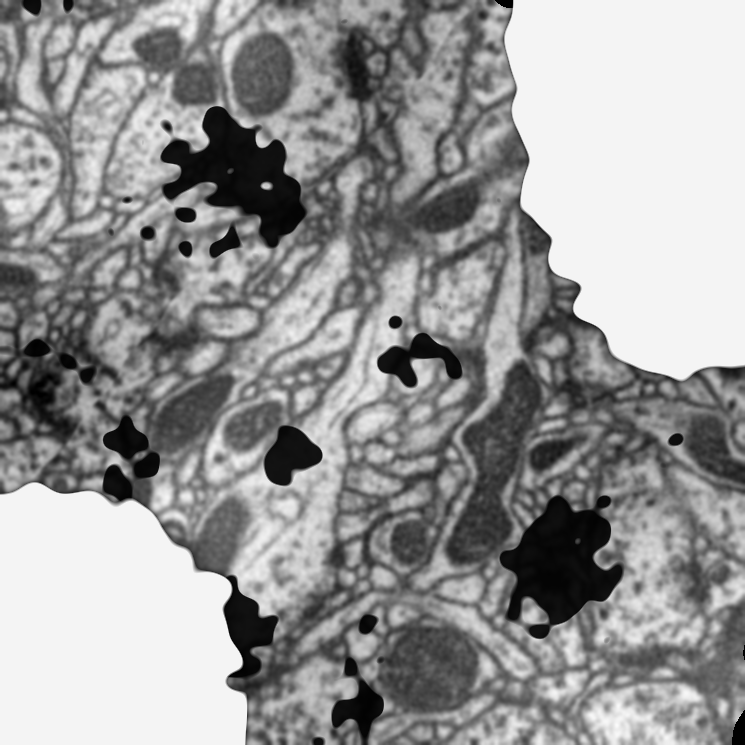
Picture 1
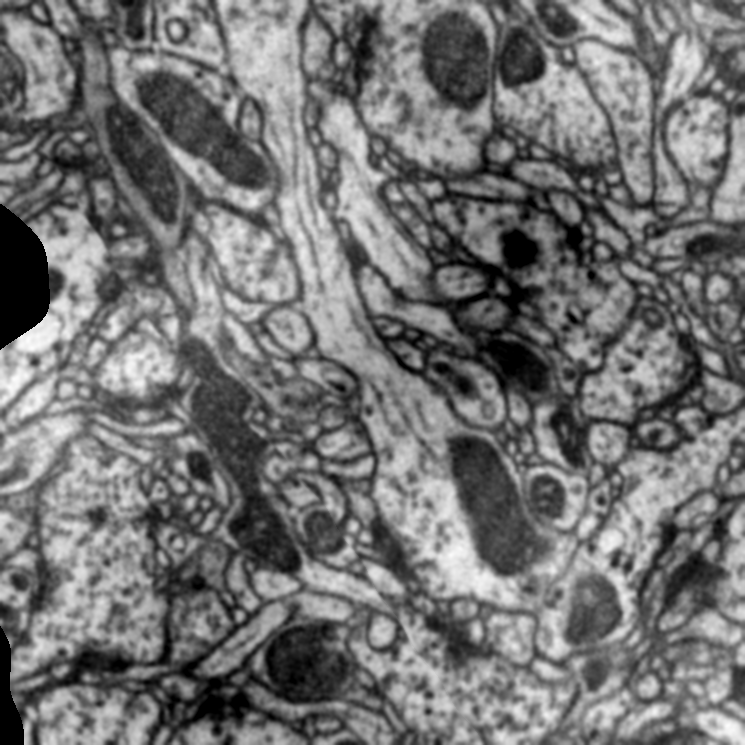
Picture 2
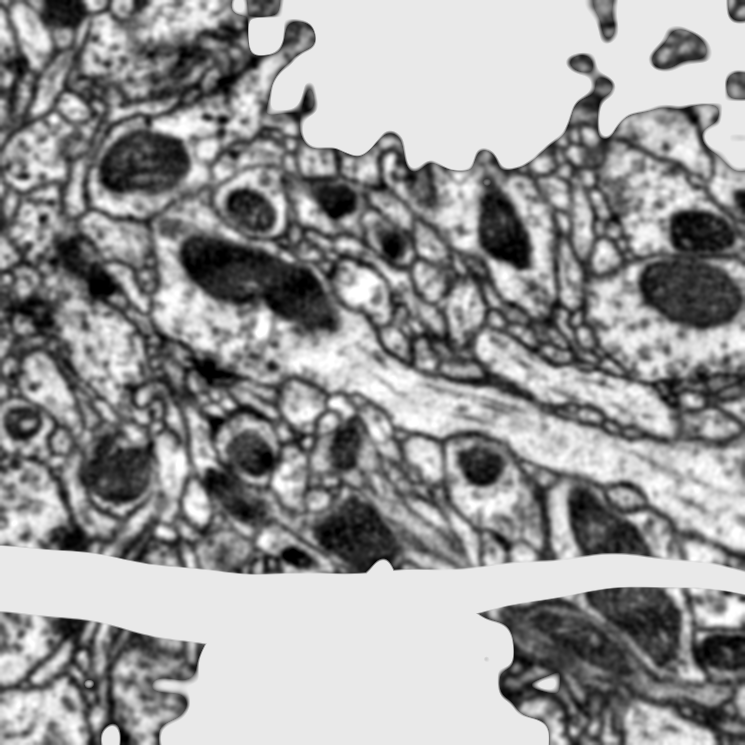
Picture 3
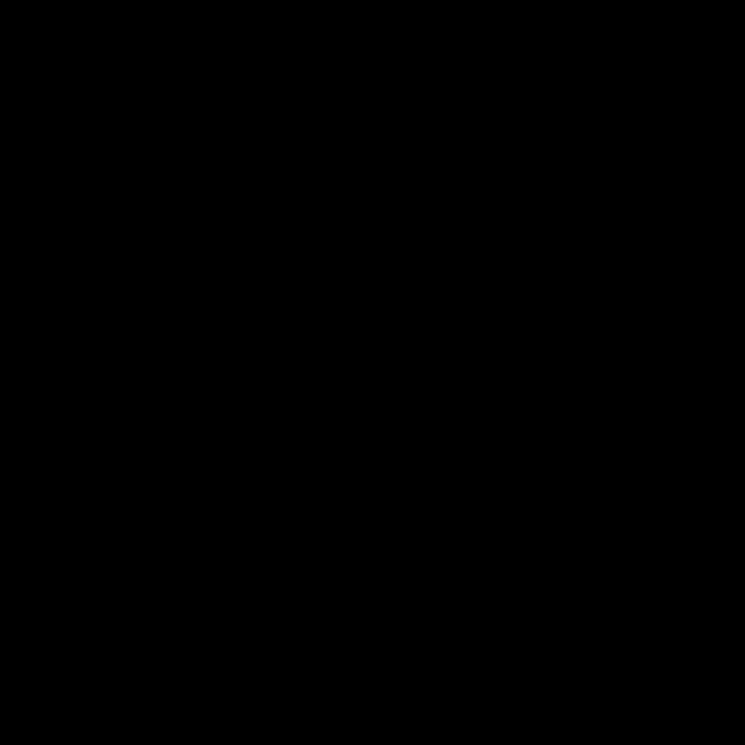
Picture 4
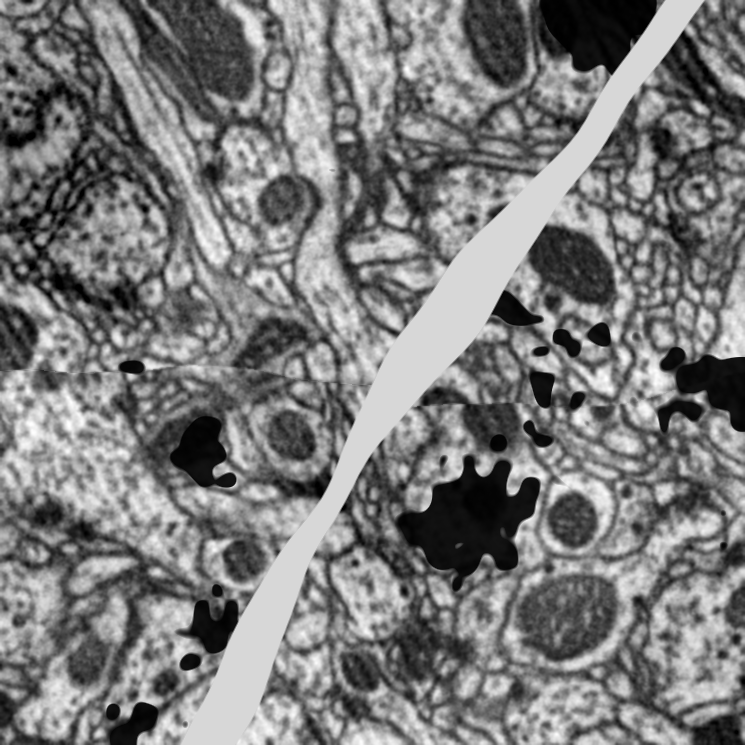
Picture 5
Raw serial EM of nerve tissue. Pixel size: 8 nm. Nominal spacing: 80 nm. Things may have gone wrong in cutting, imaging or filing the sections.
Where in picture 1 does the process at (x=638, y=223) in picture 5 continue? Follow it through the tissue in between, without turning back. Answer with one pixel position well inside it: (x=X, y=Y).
(x=105, y=275)

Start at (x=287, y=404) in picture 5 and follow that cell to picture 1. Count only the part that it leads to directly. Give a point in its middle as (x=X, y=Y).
(x=403, y=542)

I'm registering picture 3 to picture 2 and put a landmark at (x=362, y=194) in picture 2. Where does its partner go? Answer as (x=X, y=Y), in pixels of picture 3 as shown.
(x=555, y=379)

